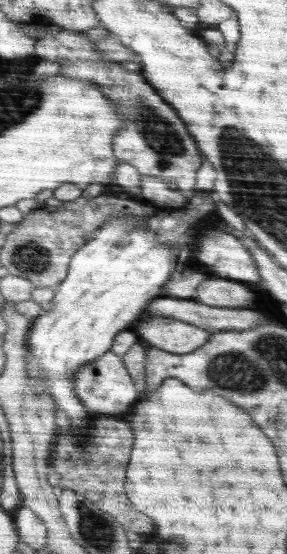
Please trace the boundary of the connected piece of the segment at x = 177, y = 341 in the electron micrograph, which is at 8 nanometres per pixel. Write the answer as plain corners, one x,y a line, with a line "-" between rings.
144,318
134,326
143,344
150,344
174,354
188,354
209,340
211,331
174,318

